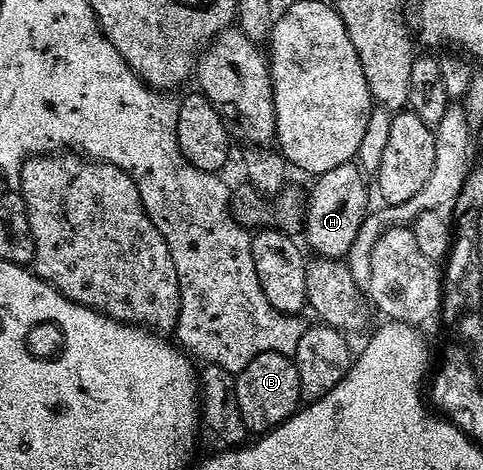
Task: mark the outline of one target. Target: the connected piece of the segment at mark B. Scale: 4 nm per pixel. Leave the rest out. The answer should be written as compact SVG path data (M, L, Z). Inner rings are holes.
M279 352L257 354L245 370L237 373L234 382L237 406L248 433L270 432L272 428L284 424L300 407L299 379L291 356L283 356Z

